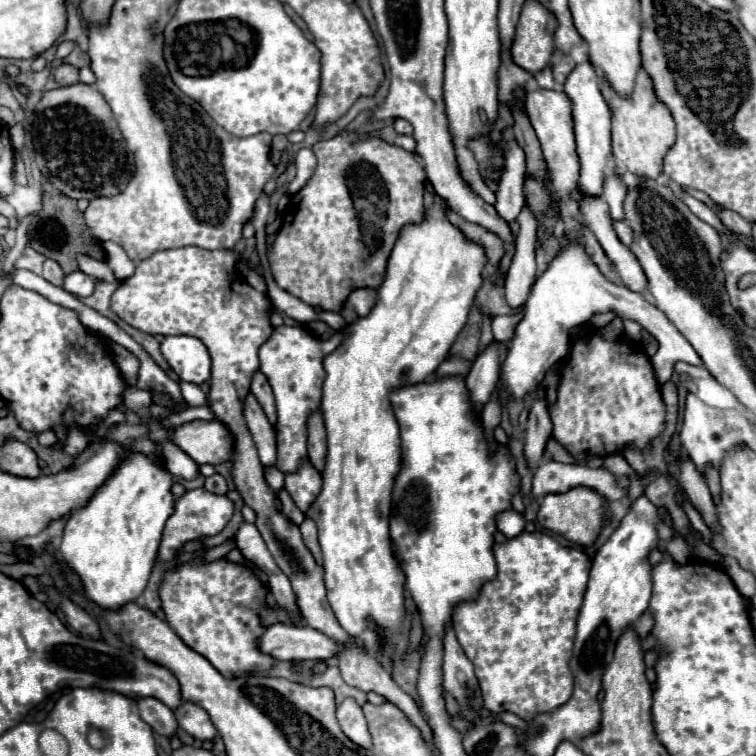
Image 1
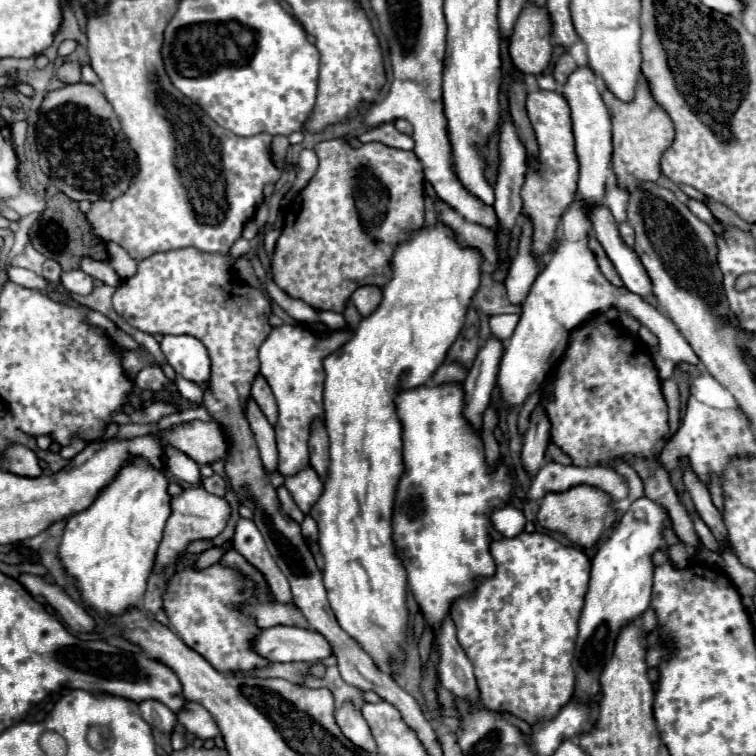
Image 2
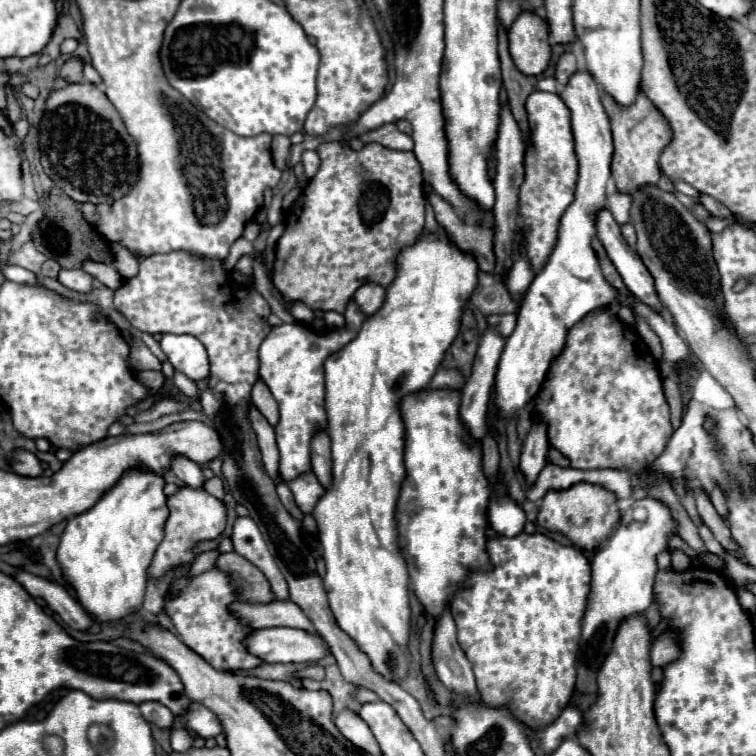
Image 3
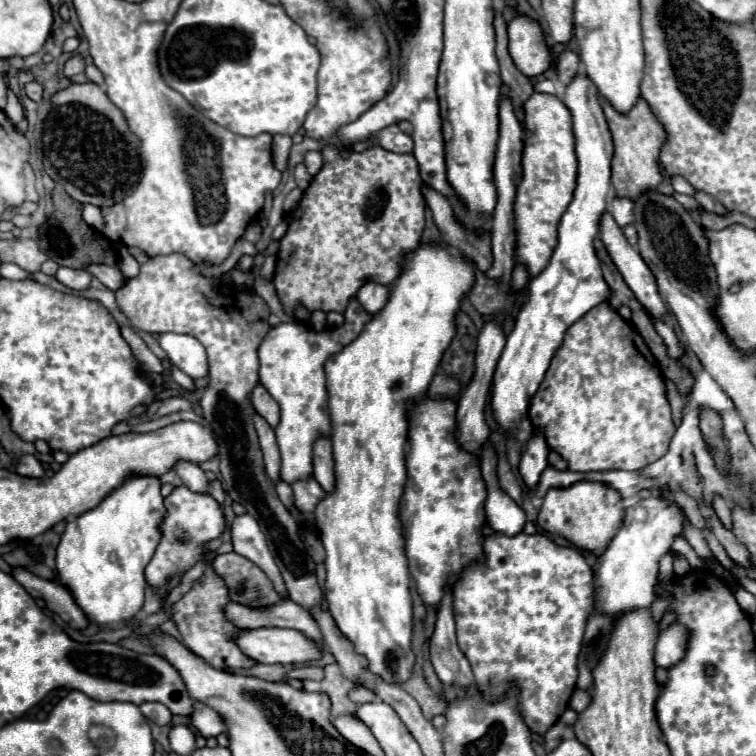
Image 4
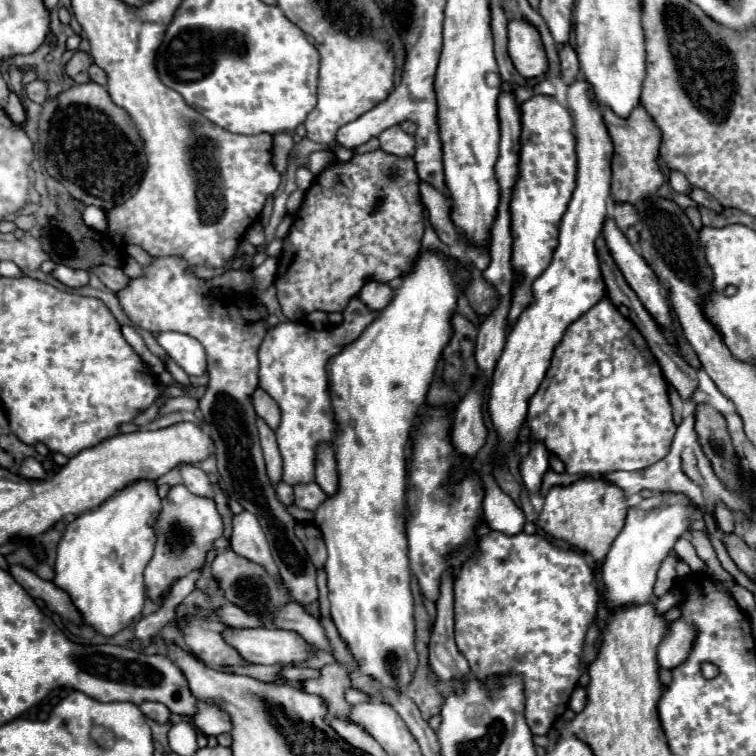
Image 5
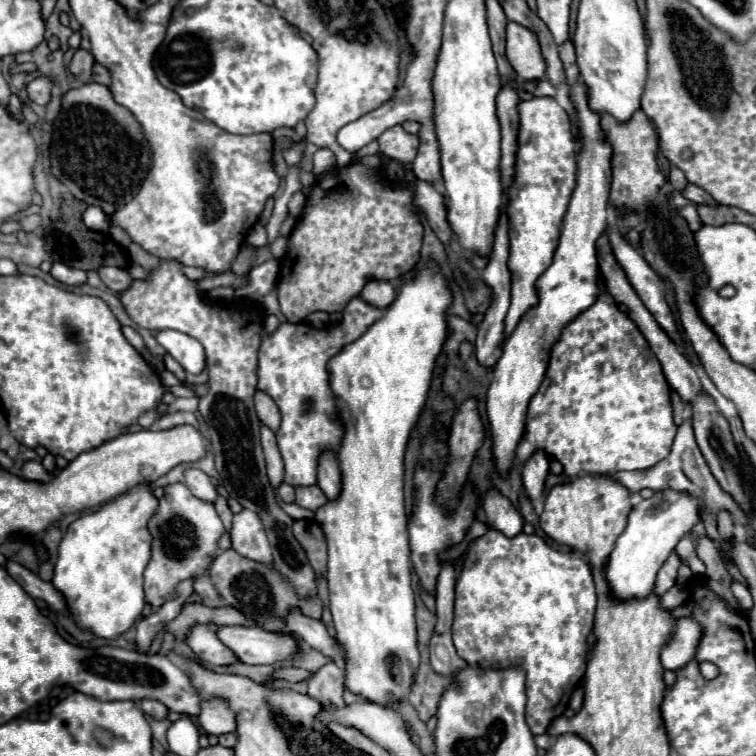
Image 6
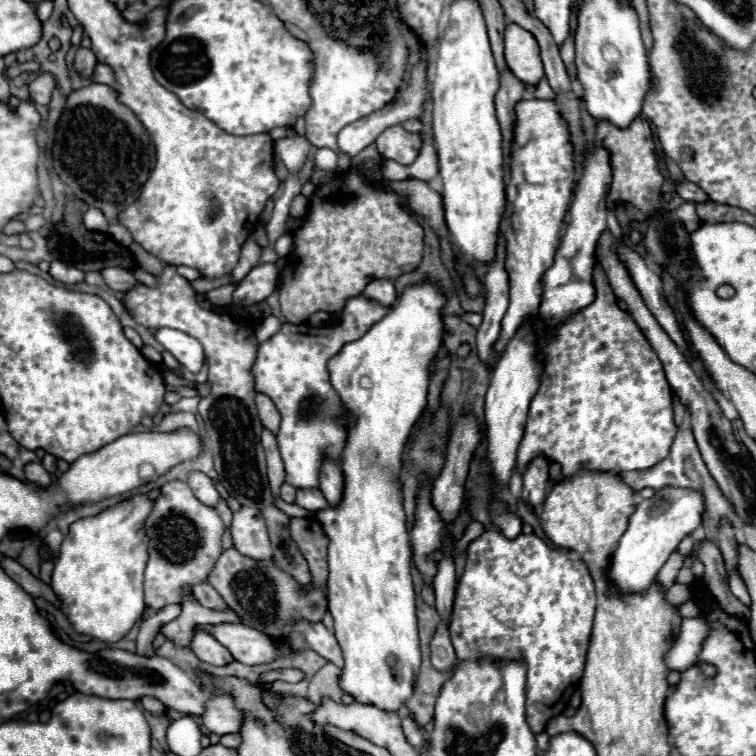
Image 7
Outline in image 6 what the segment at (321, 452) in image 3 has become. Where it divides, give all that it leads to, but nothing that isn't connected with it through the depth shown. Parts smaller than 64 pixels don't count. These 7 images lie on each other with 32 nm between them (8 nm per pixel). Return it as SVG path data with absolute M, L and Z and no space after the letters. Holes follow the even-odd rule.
M324 452L320 456L318 486L328 500L336 500L336 496L340 496L340 466L332 452Z

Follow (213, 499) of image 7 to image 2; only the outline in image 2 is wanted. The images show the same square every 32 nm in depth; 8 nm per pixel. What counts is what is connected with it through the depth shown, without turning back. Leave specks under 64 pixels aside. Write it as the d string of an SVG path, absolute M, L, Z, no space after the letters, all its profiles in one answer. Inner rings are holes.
M168 448L168 470L172 476L176 476L178 480L182 482L188 482L192 486L198 486L202 482L202 474L200 474L200 466L190 460L186 454L174 450L174 448Z

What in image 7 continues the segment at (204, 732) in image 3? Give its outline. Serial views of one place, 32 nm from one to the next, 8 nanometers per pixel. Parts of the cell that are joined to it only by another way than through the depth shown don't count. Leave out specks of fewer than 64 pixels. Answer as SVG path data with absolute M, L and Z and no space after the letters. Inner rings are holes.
M210 696L206 702L206 712L202 714L204 726L214 734L234 734L240 732L240 724L244 724L244 712L236 708L232 696Z

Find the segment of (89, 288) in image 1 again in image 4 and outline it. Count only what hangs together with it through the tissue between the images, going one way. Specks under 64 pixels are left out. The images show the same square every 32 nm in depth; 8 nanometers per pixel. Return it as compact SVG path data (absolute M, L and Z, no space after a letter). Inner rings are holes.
M58 268L56 278L58 278L64 286L68 286L68 288L72 288L72 290L84 290L84 288L90 286L90 272L86 272L86 270Z

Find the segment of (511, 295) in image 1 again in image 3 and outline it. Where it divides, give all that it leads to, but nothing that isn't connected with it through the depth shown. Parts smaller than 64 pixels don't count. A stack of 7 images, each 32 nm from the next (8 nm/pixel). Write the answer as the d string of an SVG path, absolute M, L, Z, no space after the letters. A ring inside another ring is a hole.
M518 256L514 260L514 266L512 266L512 270L508 274L508 282L506 282L508 292L512 294L514 300L522 300L522 296L526 294L530 282L534 280L534 276L536 276L536 272L530 268L528 260L524 260L522 256Z

